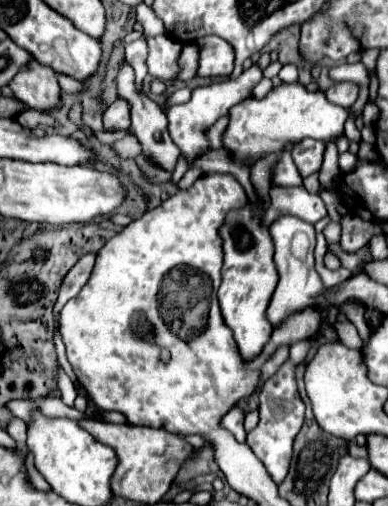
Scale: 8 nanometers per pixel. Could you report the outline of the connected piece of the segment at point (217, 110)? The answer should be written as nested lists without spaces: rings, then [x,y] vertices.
[[[254,63],[250,69],[246,69],[236,81],[226,79],[220,83],[212,83],[206,87],[198,87],[192,91],[192,99],[184,105],[172,105],[168,109],[168,131],[172,141],[180,147],[180,151],[188,157],[188,163],[192,165],[194,157],[200,155],[204,149],[208,149],[208,139],[204,137],[204,131],[222,115],[228,115],[228,109],[236,103],[240,103],[244,97],[250,97],[250,89],[262,79],[262,69]]]

